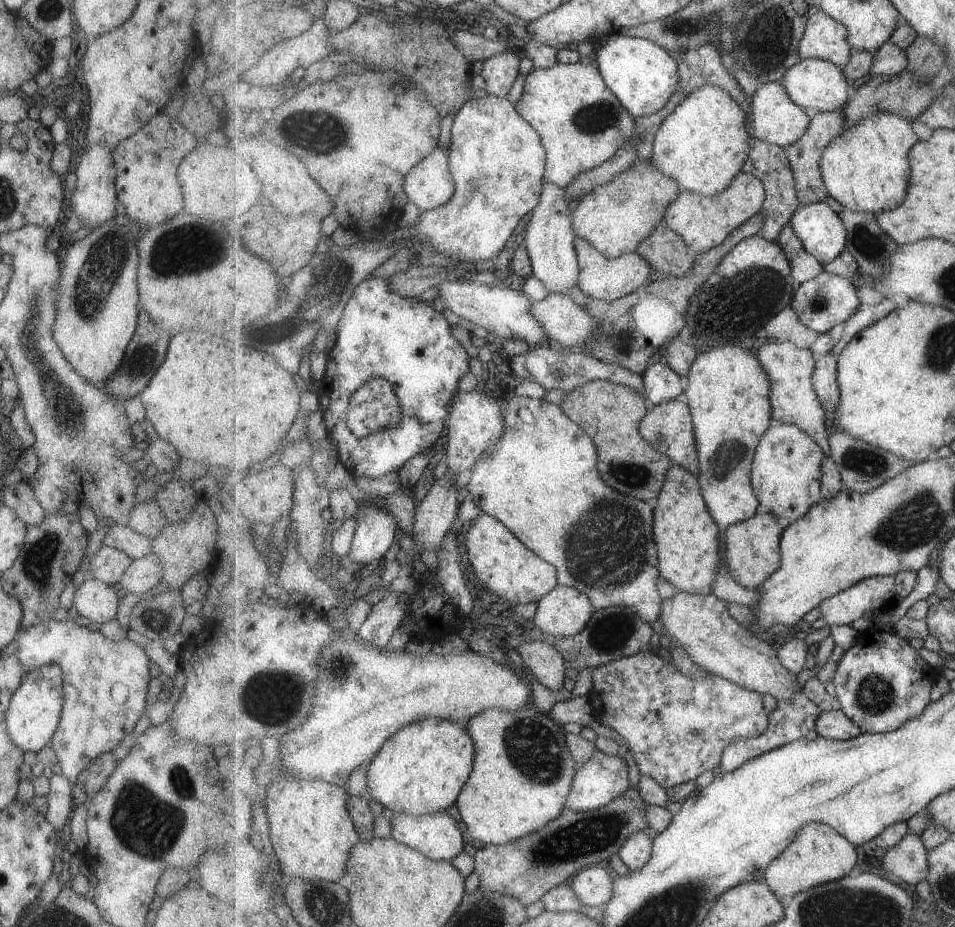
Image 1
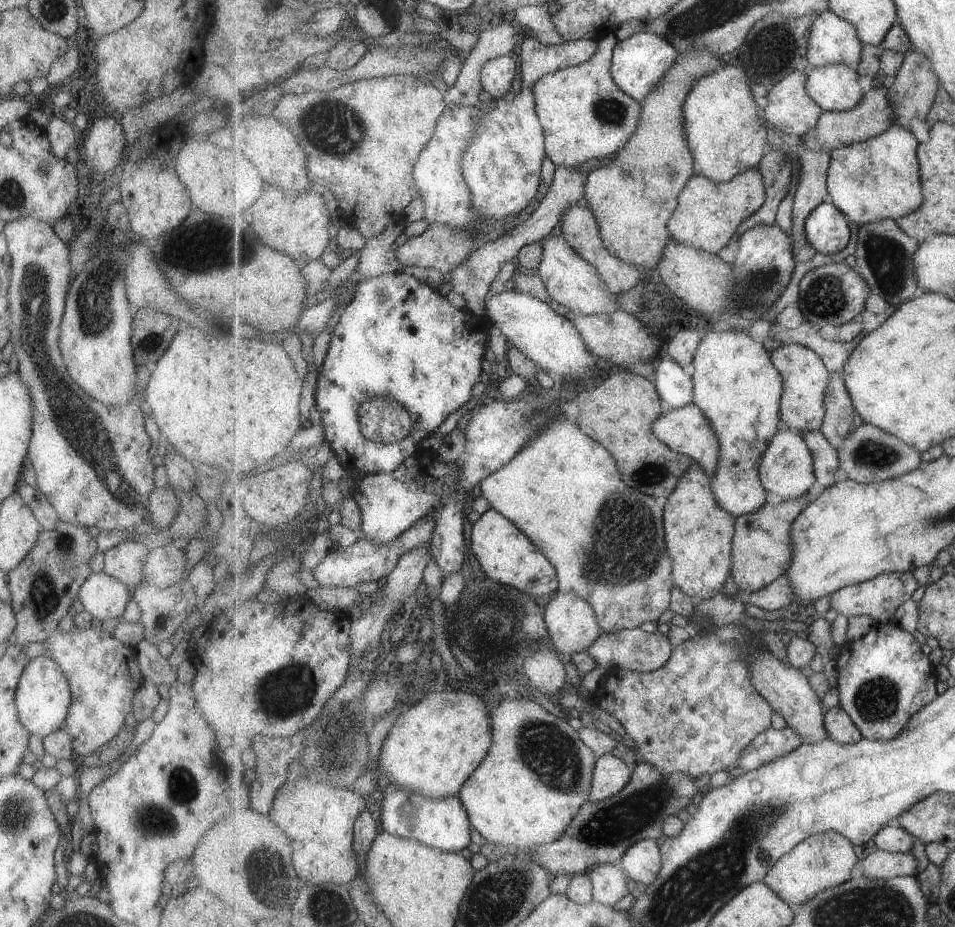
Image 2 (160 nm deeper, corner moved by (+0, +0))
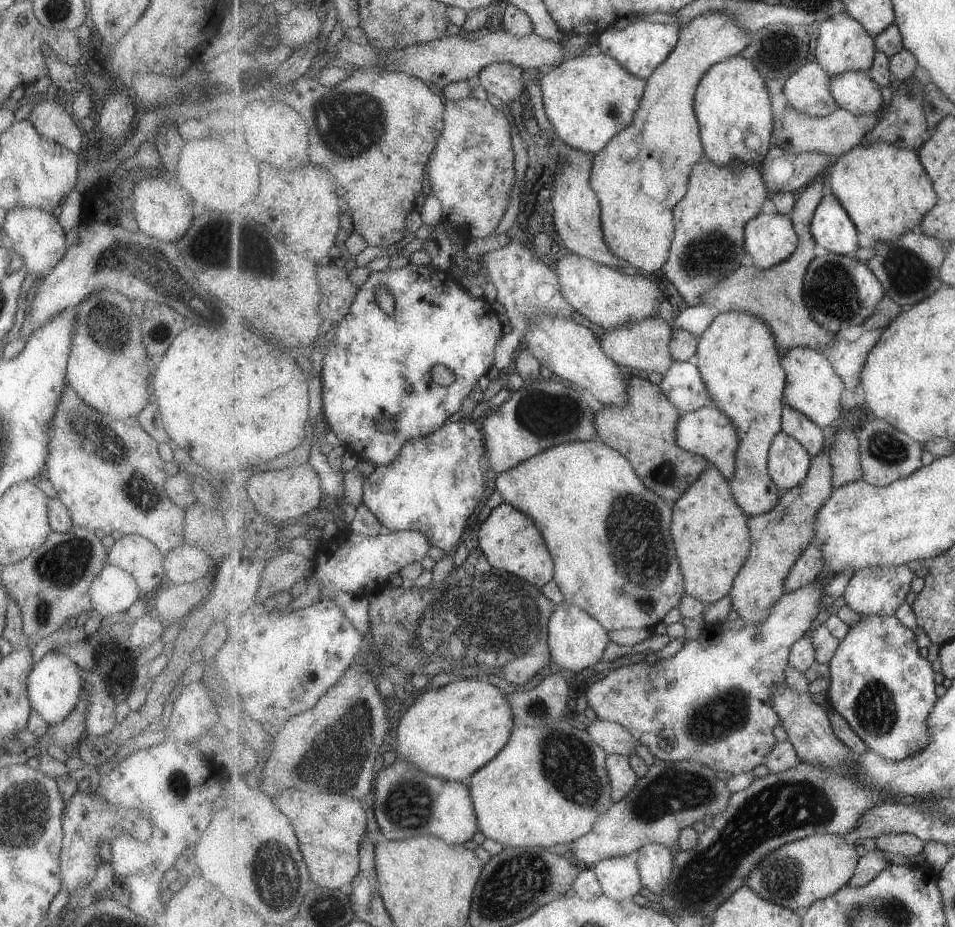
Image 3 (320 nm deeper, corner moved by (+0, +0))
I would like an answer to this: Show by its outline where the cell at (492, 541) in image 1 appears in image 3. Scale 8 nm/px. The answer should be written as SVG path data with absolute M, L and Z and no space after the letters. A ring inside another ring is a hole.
M502 503L493 509L486 521L480 525L478 542L482 552L492 566L505 570L509 574L527 580L533 586L541 588L555 578L555 563L546 540L535 522L521 510L511 504Z

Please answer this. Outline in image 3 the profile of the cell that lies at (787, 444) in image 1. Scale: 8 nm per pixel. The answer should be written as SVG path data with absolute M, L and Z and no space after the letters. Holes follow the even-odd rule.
M784 431L775 438L770 451L771 480L781 490L795 488L810 473L812 457L803 444Z

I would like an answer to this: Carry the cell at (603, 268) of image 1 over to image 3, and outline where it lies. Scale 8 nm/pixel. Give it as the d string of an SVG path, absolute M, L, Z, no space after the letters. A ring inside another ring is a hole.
M568 149L563 160L558 161L554 176L551 208L554 225L568 251L611 268L628 270L623 261L610 250L602 228L602 207L594 187L591 186L591 170L595 156L579 150Z

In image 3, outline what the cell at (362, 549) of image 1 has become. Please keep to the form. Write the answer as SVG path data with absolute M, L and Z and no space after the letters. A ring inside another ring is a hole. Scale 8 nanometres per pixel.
M457 420L457 422L448 422L438 432L431 434L419 439L412 439L411 441L405 442L403 449L401 450L398 458L395 458L394 462L387 464L387 466L375 467L373 472L367 476L365 485L363 486L363 502L364 504L377 516L377 520L383 524L383 528L387 528L390 532L395 531L415 531L421 532L429 539L431 545L442 549L445 553L452 555L457 550L459 544L463 542L463 534L467 531L467 522L469 518L475 514L477 506L481 504L483 496L485 496L485 479L489 475L486 470L485 462L486 459L486 446L484 444L483 433L481 425L477 422L463 422L463 420Z

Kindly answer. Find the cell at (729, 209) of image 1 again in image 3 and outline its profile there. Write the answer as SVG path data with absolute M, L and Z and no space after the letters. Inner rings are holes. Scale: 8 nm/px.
M706 158L695 164L691 174L690 186L685 198L679 202L674 211L675 237L670 258L664 266L664 273L676 287L678 293L690 307L701 302L703 294L709 292L723 280L737 256L745 249L746 227L759 217L763 204L770 199L762 172L755 165L736 164L733 167L719 167Z

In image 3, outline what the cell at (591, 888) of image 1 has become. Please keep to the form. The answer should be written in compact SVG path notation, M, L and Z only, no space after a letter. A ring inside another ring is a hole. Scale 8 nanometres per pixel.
M629 856L604 859L593 866L604 895L616 902L632 900L645 888L636 862Z

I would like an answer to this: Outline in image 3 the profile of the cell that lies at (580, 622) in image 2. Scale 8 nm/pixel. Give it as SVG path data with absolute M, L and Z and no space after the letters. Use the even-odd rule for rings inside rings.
M566 602L559 604L549 624L549 647L554 666L558 669L579 673L589 669L589 666L595 666L603 658L605 648L609 644L609 632L581 606Z

